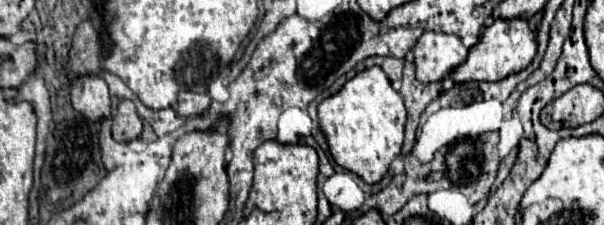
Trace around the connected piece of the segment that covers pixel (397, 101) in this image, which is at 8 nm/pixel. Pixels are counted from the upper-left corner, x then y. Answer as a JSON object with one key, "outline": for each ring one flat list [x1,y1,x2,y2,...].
{"outline":[[381,67,359,71,335,95,323,99,317,111,319,127,327,137,335,163,359,175,365,183,377,183,389,171,389,163,401,153,407,113,403,97,391,87]]}

